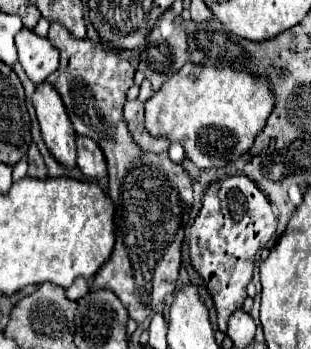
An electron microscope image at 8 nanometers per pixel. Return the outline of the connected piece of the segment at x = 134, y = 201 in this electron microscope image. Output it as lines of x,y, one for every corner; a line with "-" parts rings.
58,22
50,26
48,40
60,52
60,66
56,72
52,72
46,78
46,82
60,92
74,130
78,134
94,138
94,142
98,142
98,146
102,148
108,164
108,180
110,180
108,196
116,206
116,246
110,260
92,278
90,288
112,290
128,308
130,318
142,324
158,304
166,302
174,294
178,270
180,270
184,230
190,220
190,208
192,208
192,180
182,164
176,164
170,160
168,152
162,152
162,154
140,152
140,146
132,140
132,136
128,136
128,126
124,124
122,108
126,102
126,92
134,84
134,72
136,72
128,60
120,58
118,52
106,48
100,42
76,40

